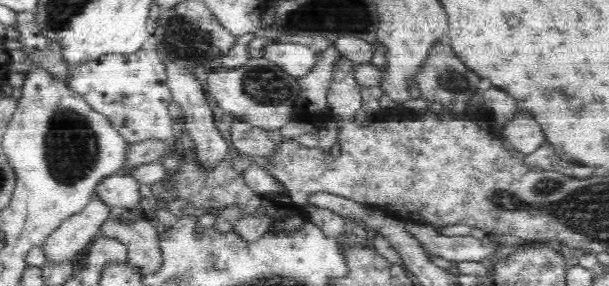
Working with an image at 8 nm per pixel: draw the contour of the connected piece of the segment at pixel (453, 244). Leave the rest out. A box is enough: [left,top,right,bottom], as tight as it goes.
[404,222,500,264]

